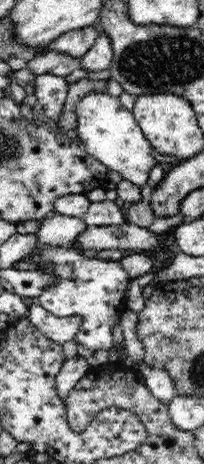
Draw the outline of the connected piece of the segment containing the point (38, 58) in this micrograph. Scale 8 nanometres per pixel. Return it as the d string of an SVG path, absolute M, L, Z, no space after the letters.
M50 49L46 53L37 53L27 60L28 73L34 77L43 74L53 74L66 77L73 71L81 69L81 58Z

